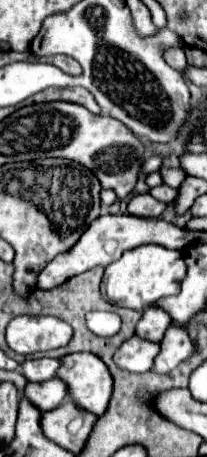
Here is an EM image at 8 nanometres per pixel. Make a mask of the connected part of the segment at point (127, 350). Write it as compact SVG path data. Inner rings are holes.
M134 335L116 349L114 363L130 373L146 373L152 369L152 361L156 353L158 353L158 343L144 341Z

